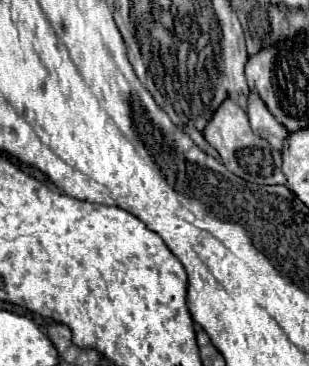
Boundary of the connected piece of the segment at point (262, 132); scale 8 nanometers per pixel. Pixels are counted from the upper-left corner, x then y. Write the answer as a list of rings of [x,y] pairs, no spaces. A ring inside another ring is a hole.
[[[250,92],[250,96],[248,96],[248,118],[250,118],[252,130],[258,136],[268,140],[268,144],[274,146],[276,150],[282,150],[282,144],[284,144],[284,138],[288,136],[288,130],[270,114],[266,104],[254,92]]]

